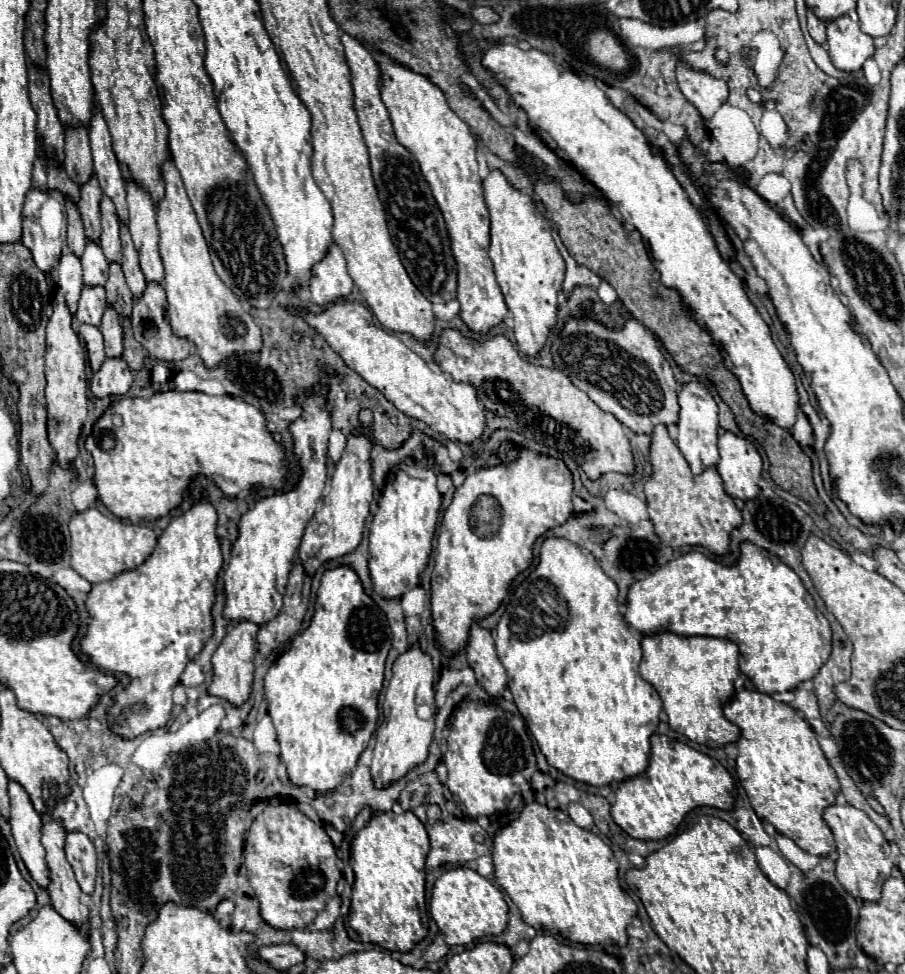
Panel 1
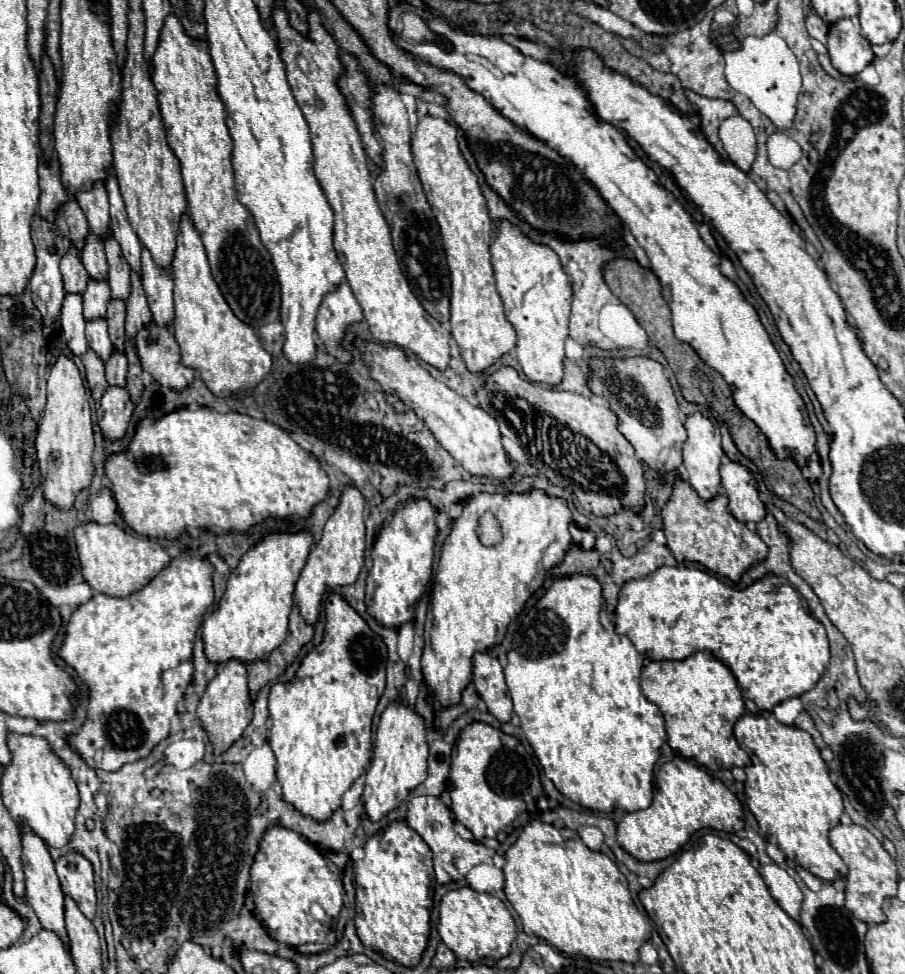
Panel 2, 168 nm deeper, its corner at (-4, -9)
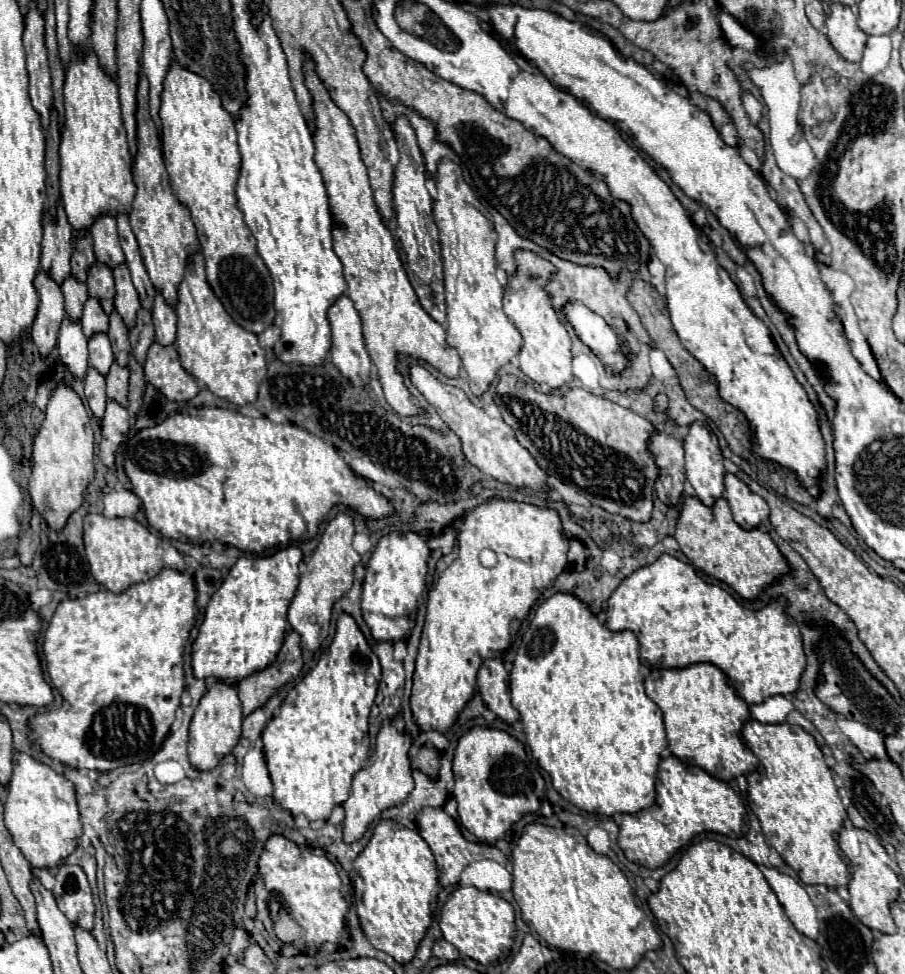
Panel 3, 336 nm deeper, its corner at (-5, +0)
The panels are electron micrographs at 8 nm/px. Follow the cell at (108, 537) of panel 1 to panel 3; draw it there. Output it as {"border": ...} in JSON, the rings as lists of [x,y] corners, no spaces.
{"border":[[[87,514],[83,520],[83,540],[93,578],[115,594],[125,592],[133,584],[151,580],[165,566],[185,570],[183,556],[165,538],[153,534],[133,518],[105,518],[101,514]]]}

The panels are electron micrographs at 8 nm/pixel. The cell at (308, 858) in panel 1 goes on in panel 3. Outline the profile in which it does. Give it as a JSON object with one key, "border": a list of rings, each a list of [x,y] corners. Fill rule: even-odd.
{"border":[[[271,834],[265,842],[259,856],[259,880],[255,892],[259,898],[257,918],[265,924],[269,934],[275,932],[283,942],[297,942],[303,928],[305,948],[317,950],[323,942],[339,942],[347,934],[347,902],[341,894],[341,878],[335,864],[323,854],[303,854],[295,842],[281,834]],[[285,902],[289,902],[289,910]],[[273,924],[277,924],[277,928],[273,928]]]}

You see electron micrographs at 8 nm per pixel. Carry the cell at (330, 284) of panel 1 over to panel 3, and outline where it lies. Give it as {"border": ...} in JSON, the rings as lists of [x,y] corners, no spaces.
{"border":[[[343,294],[339,296],[331,308],[329,308],[329,324],[331,324],[331,362],[341,370],[343,376],[347,376],[353,384],[363,386],[369,380],[369,372],[371,372],[371,358],[363,340],[363,330],[361,330],[361,316],[353,306],[353,300]]]}

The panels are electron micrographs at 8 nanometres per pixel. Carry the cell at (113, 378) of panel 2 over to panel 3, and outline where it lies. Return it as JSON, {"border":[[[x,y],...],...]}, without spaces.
{"border":[[[113,364],[109,374],[105,376],[107,378],[107,396],[121,402],[121,404],[127,404],[127,384],[129,384],[129,368],[127,366],[119,366],[119,364]]]}

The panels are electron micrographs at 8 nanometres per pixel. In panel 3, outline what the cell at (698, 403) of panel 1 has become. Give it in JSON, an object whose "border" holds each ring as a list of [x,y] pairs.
{"border":[[[693,422],[689,426],[689,434],[685,436],[685,472],[687,472],[687,480],[695,488],[695,496],[703,504],[713,506],[713,502],[725,490],[725,486],[723,486],[725,468],[723,468],[723,454],[721,454],[717,436],[711,434],[711,430],[703,422]]]}

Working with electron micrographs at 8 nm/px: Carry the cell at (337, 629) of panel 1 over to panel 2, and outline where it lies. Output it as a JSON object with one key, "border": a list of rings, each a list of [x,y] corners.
{"border":[[[340,597],[326,599],[324,641],[302,659],[296,677],[290,683],[274,683],[270,691],[272,729],[268,743],[276,757],[276,779],[282,787],[282,799],[314,821],[326,821],[342,803],[342,795],[364,773],[372,755],[372,715],[384,693],[386,681],[386,645],[366,625],[366,621]]]}

